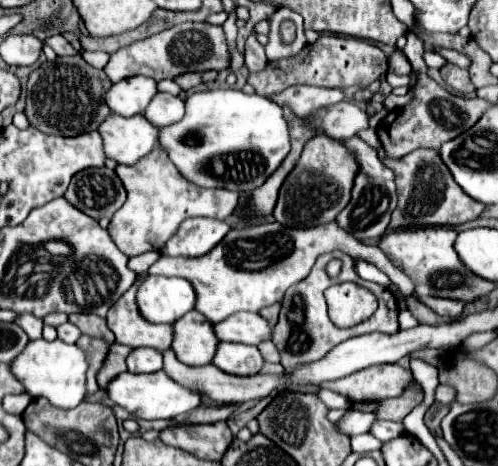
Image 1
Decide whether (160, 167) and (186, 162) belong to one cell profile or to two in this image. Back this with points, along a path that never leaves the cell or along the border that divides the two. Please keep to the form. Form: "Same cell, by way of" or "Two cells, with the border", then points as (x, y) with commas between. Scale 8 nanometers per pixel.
Two cells, with the border (158, 147), (164, 148), (169, 153), (170, 161), (173, 161), (173, 164), (177, 166), (177, 170), (190, 183), (197, 184), (198, 187), (217, 188)

